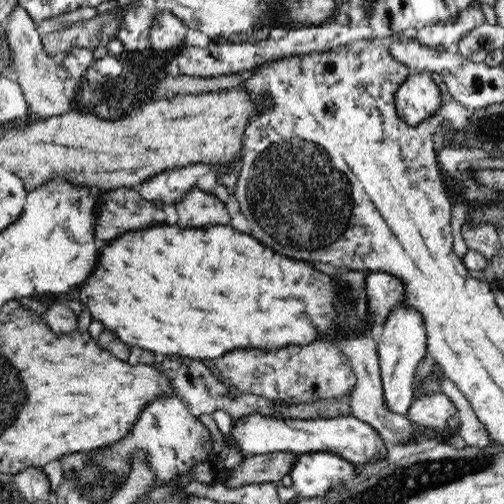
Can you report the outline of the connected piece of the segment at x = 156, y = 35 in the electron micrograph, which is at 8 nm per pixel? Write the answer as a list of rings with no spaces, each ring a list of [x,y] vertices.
[[[169,10],[158,14],[152,22],[149,41],[154,50],[168,50],[172,46],[183,46],[189,28]]]

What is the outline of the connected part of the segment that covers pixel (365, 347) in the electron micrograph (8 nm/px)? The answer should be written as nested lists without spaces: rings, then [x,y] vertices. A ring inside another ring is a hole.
[[[348,334],[348,336],[338,336],[336,338],[339,350],[346,356],[356,377],[356,384],[351,390],[350,406],[351,415],[362,422],[366,422],[374,427],[378,436],[384,441],[386,446],[417,444],[415,436],[419,431],[416,424],[409,421],[407,415],[394,414],[385,403],[384,391],[379,367],[379,355],[377,354],[377,344],[369,338],[367,334]]]

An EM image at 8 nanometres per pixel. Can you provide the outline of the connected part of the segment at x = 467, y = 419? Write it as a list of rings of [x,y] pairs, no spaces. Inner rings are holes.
[[[442,375],[439,384],[442,384],[441,392],[448,396],[456,407],[458,420],[460,420],[457,432],[466,444],[474,447],[487,447],[494,443],[487,428],[478,420],[472,405],[454,384],[454,381],[451,381],[446,375]]]

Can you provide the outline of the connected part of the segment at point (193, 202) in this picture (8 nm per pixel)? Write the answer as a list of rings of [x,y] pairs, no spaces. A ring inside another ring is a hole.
[[[194,186],[173,207],[178,212],[178,226],[186,229],[226,226],[232,219],[226,206],[213,194]]]

